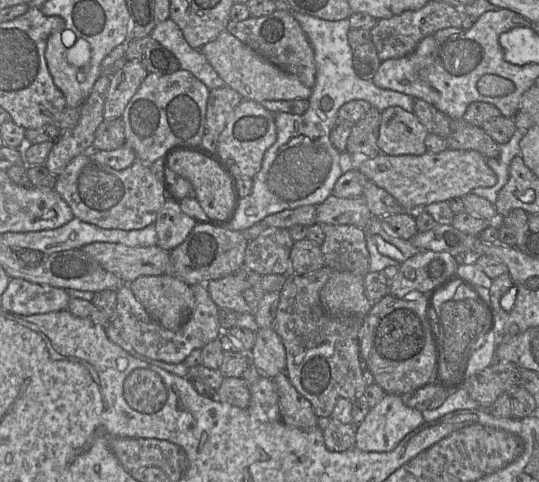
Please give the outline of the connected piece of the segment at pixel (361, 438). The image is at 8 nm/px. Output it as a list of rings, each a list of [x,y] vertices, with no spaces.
[[[385,394],[382,400],[371,407],[365,419],[356,427],[356,448],[366,452],[389,452],[411,432],[426,423],[422,412],[410,408],[400,395]]]

